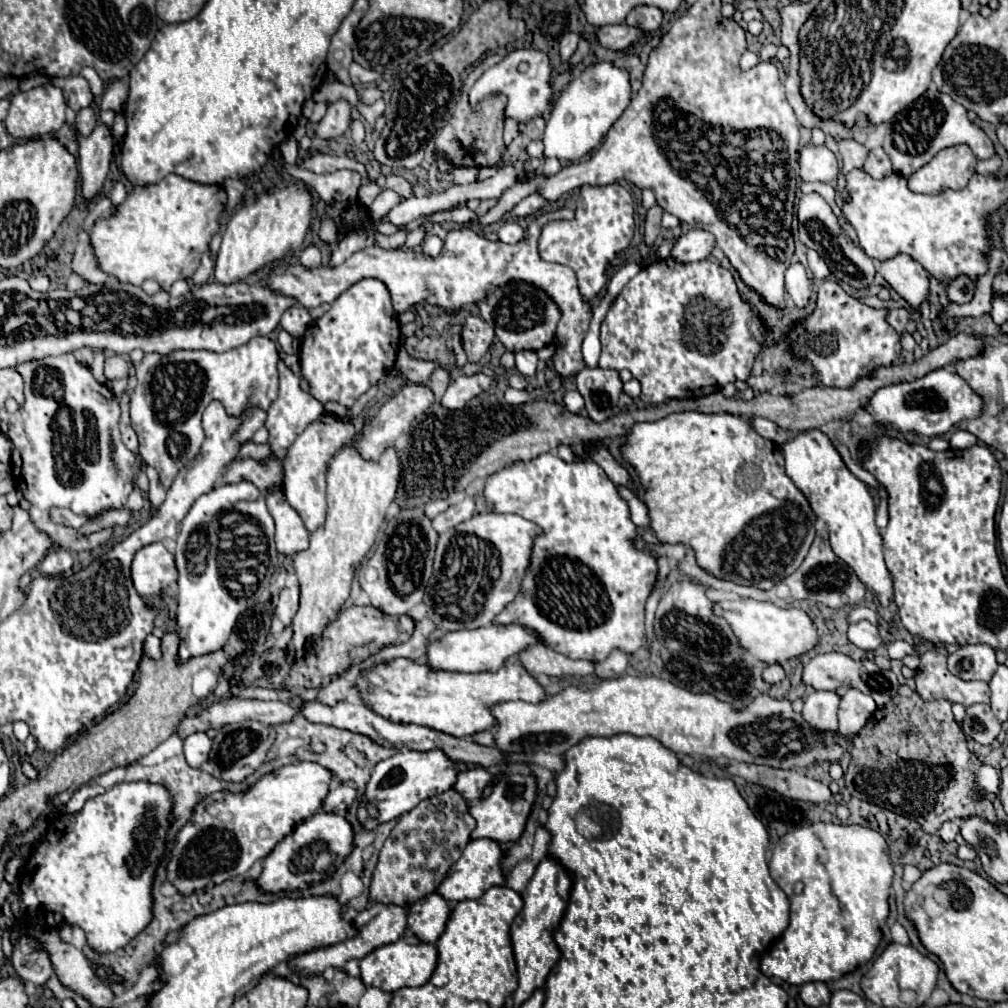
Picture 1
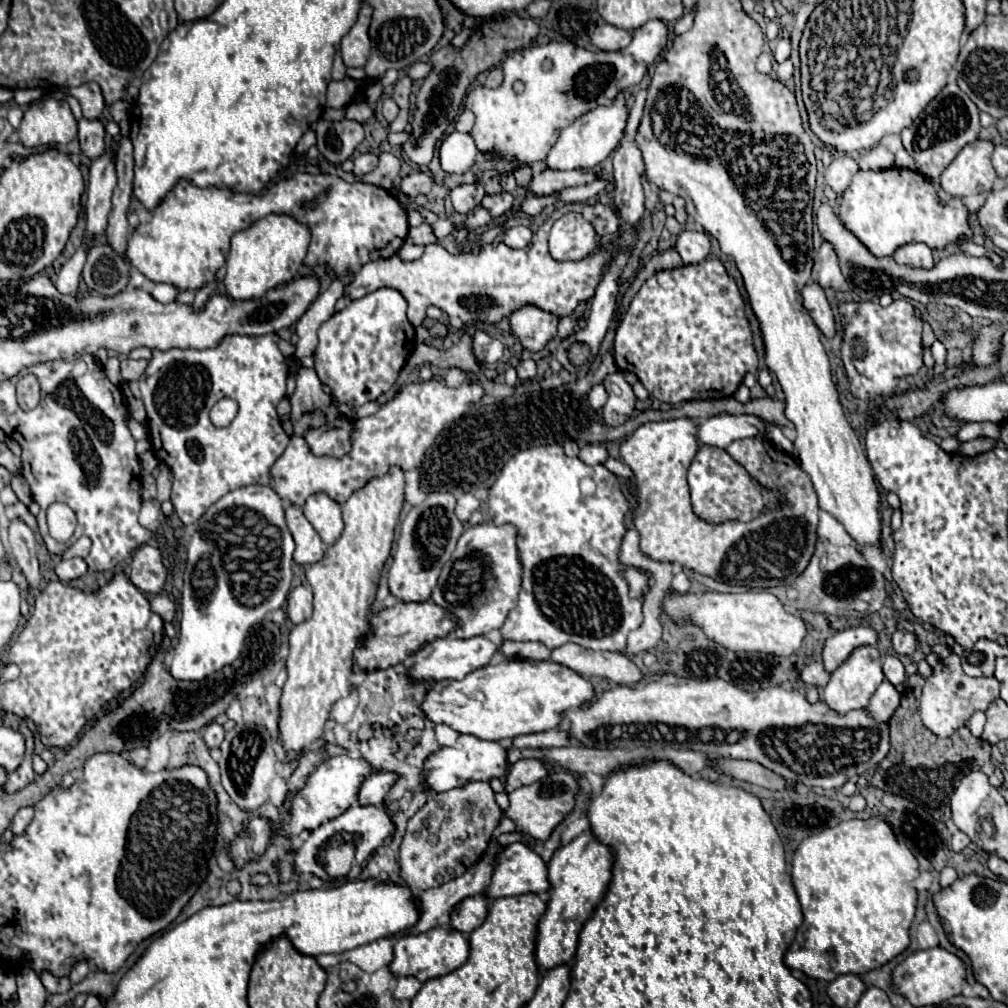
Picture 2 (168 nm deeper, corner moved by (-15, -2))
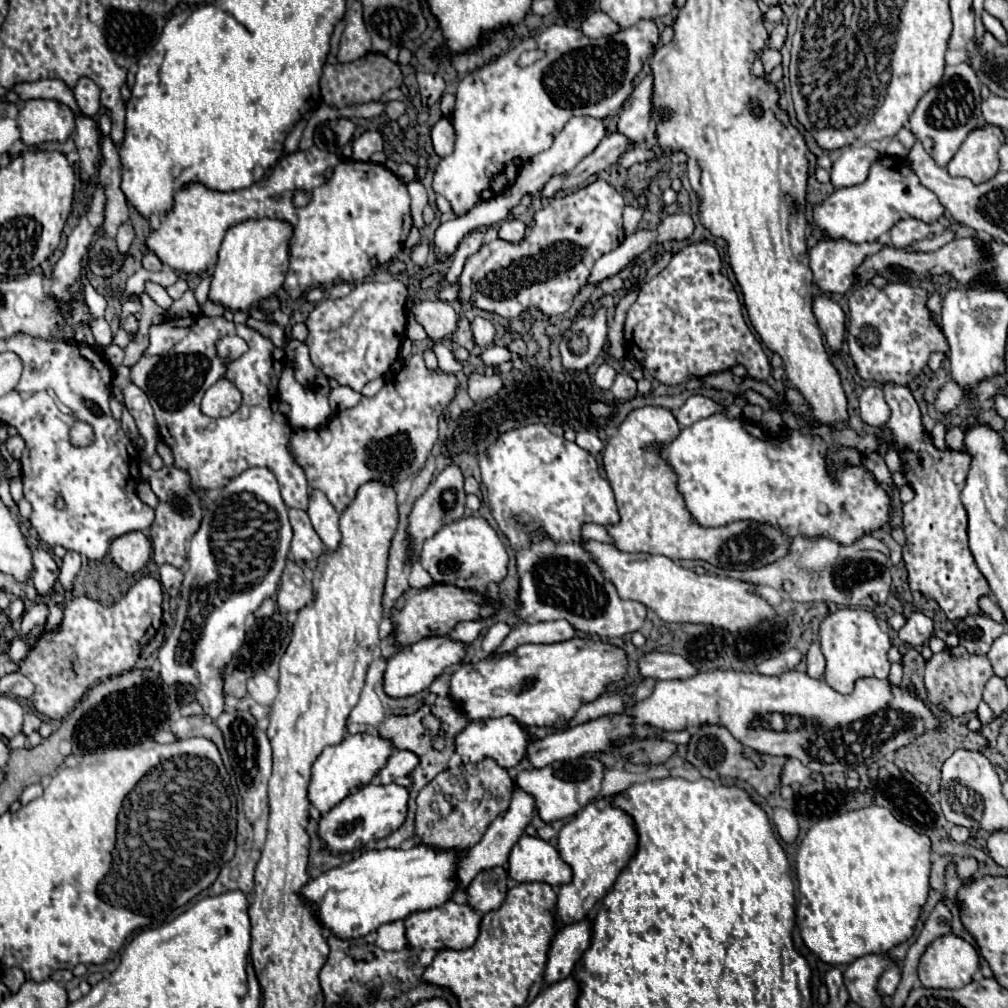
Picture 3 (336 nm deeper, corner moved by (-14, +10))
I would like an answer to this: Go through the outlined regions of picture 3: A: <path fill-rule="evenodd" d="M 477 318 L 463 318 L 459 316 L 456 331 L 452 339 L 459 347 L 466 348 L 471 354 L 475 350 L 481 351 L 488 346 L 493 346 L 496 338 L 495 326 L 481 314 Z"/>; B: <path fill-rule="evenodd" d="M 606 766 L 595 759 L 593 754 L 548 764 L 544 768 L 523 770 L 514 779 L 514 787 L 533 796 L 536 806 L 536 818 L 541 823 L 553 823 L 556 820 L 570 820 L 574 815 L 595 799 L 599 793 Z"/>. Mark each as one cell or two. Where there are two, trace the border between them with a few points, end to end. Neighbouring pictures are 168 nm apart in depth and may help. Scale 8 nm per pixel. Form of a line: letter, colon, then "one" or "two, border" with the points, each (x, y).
A: two, border (471, 318), (469, 324), (477, 349)
B: one

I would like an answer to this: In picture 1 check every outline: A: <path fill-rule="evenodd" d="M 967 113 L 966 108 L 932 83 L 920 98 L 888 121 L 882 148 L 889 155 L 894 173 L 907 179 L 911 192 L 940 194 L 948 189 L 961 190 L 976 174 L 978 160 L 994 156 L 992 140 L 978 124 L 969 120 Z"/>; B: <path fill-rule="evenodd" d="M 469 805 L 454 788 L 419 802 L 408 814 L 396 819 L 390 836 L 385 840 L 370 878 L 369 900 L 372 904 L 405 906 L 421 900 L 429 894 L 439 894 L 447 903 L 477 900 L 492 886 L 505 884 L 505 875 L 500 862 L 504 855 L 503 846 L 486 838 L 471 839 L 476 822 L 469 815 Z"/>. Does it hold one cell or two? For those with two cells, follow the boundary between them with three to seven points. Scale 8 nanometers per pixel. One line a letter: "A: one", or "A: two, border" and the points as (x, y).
A: two, border (978, 159), (965, 144), (951, 145), (941, 149), (907, 179)
B: two, border (472, 839), (464, 846), (460, 856), (450, 866), (436, 886), (435, 892)

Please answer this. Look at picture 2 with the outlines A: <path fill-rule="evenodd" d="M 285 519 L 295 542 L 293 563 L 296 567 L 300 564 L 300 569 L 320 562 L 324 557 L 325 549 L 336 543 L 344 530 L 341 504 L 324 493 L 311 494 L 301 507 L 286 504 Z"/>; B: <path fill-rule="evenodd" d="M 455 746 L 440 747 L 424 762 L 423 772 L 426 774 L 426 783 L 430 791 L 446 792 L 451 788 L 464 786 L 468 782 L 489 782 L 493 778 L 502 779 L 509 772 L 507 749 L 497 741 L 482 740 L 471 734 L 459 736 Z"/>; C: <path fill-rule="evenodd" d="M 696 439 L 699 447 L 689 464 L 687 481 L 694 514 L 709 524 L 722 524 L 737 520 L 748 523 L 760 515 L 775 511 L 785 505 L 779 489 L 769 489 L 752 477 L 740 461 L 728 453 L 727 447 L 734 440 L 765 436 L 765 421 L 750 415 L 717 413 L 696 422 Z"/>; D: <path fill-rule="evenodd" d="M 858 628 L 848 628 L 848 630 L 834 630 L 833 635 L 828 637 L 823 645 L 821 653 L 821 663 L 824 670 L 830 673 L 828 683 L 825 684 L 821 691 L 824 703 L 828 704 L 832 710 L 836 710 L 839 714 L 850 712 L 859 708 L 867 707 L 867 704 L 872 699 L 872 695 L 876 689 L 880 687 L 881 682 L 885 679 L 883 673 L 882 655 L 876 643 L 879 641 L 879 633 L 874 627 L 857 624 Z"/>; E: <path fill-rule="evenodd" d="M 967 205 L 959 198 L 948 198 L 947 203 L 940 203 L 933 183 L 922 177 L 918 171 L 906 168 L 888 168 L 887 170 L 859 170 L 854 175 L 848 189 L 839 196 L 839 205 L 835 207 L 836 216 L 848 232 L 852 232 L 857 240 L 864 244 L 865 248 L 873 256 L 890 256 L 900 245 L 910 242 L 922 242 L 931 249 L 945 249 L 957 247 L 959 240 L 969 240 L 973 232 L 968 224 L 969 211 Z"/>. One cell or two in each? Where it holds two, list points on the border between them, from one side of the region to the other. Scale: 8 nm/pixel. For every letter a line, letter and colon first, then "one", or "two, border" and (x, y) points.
A: two, border (301, 507), (303, 515), (326, 547)
B: one
C: two, border (699, 443), (714, 444), (726, 449)
D: two, border (874, 645), (858, 645), (831, 673)
E: one

